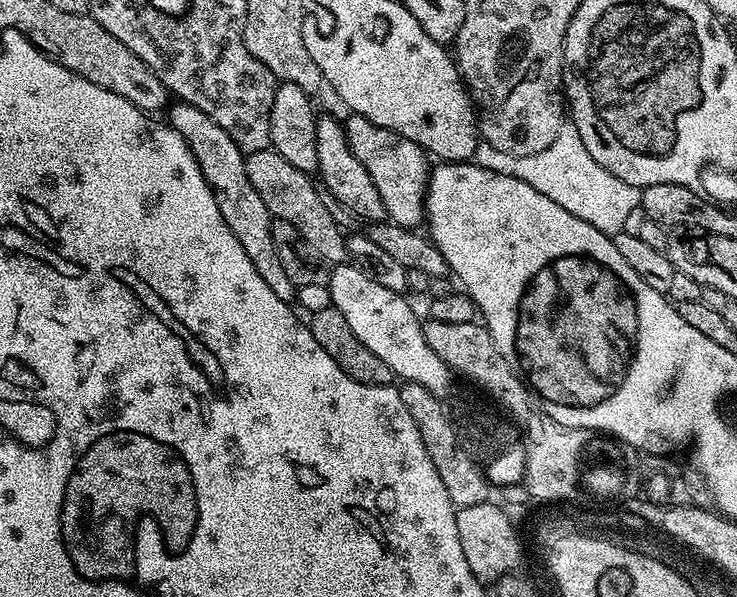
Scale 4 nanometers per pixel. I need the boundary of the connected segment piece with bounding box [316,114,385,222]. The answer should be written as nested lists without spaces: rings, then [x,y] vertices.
[[[317,115],[316,141],[318,142],[316,172],[318,180],[320,176],[319,183],[326,190],[330,190],[330,194],[334,194],[334,198],[338,198],[338,202],[342,202],[342,206],[346,206],[346,210],[350,210],[353,217],[360,219],[361,216],[364,222],[383,221],[385,214],[378,186],[374,186],[374,178],[366,174],[366,166],[362,166],[362,162],[354,158],[354,150],[350,150],[350,142],[346,142],[343,123],[339,119],[336,121],[332,116]]]

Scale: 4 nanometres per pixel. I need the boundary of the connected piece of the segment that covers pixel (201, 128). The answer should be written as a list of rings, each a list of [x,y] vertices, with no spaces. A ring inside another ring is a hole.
[[[176,102],[167,109],[166,115],[167,123],[171,124],[174,130],[178,130],[178,134],[182,134],[190,146],[206,182],[216,194],[218,210],[222,210],[222,218],[226,218],[226,226],[230,226],[230,234],[234,234],[234,238],[242,242],[242,250],[246,250],[250,262],[254,262],[254,270],[258,270],[266,286],[270,286],[270,290],[274,290],[278,298],[295,301],[296,284],[290,282],[290,277],[286,275],[286,269],[278,258],[278,250],[274,250],[274,218],[266,210],[266,202],[258,198],[258,190],[250,186],[250,178],[246,178],[245,153],[240,151],[234,138],[230,138],[230,134],[226,134],[226,130],[218,126],[214,118],[210,118],[210,114],[202,114],[202,110],[194,106]]]

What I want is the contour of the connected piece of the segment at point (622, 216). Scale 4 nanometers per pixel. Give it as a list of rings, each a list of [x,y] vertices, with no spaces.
[[[571,122],[561,125],[554,142],[546,150],[538,150],[538,154],[511,156],[489,144],[477,143],[474,163],[498,174],[510,174],[526,182],[526,186],[534,186],[538,194],[546,194],[550,202],[558,202],[574,218],[582,218],[582,222],[590,222],[590,226],[609,234],[623,232],[627,215],[640,206],[641,189],[622,182],[622,178],[614,178],[610,170],[598,166],[590,158],[590,150],[582,146],[582,138],[578,138],[578,130]]]

